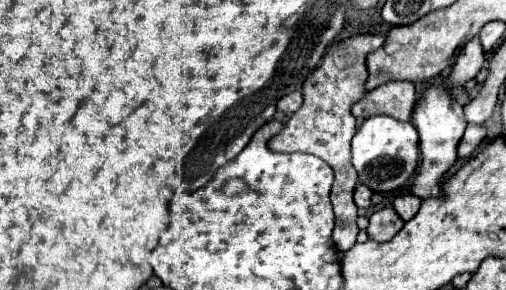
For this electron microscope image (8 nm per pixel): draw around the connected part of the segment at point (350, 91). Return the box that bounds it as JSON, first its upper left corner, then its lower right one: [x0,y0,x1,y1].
[269,35,383,251]

